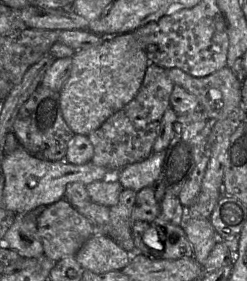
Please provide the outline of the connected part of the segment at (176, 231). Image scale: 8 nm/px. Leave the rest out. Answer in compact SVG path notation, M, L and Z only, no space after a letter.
M160 215L152 222L146 222L156 229L157 238L164 245L161 259L176 260L193 257L193 249L185 232L180 226L174 225Z

